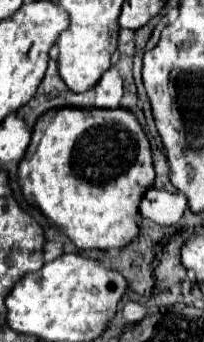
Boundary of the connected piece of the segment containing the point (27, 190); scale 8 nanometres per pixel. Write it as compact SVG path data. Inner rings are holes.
M51 109L43 113L33 127L31 143L25 157L19 163L17 183L23 199L39 209L51 227L61 231L79 251L87 249L123 249L129 245L139 227L135 215L139 213L139 201L155 179L151 149L145 131L137 117L127 109Z

